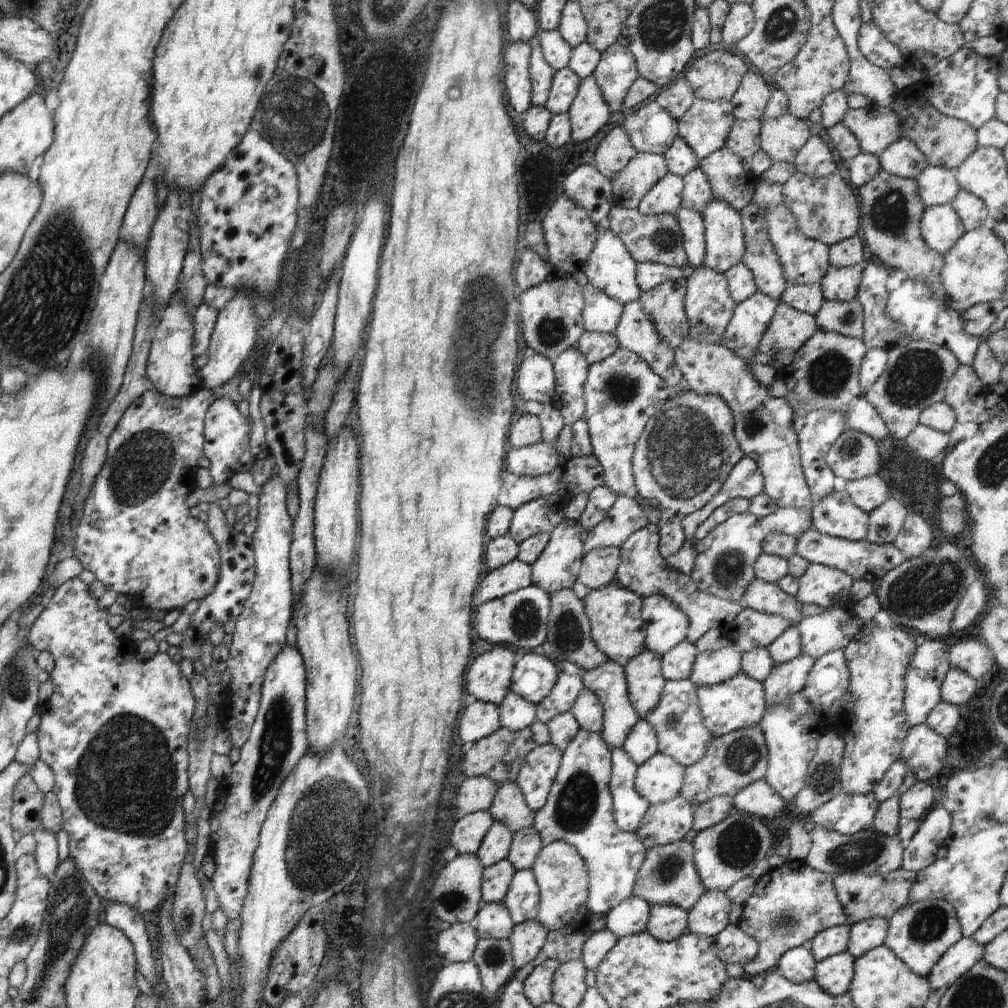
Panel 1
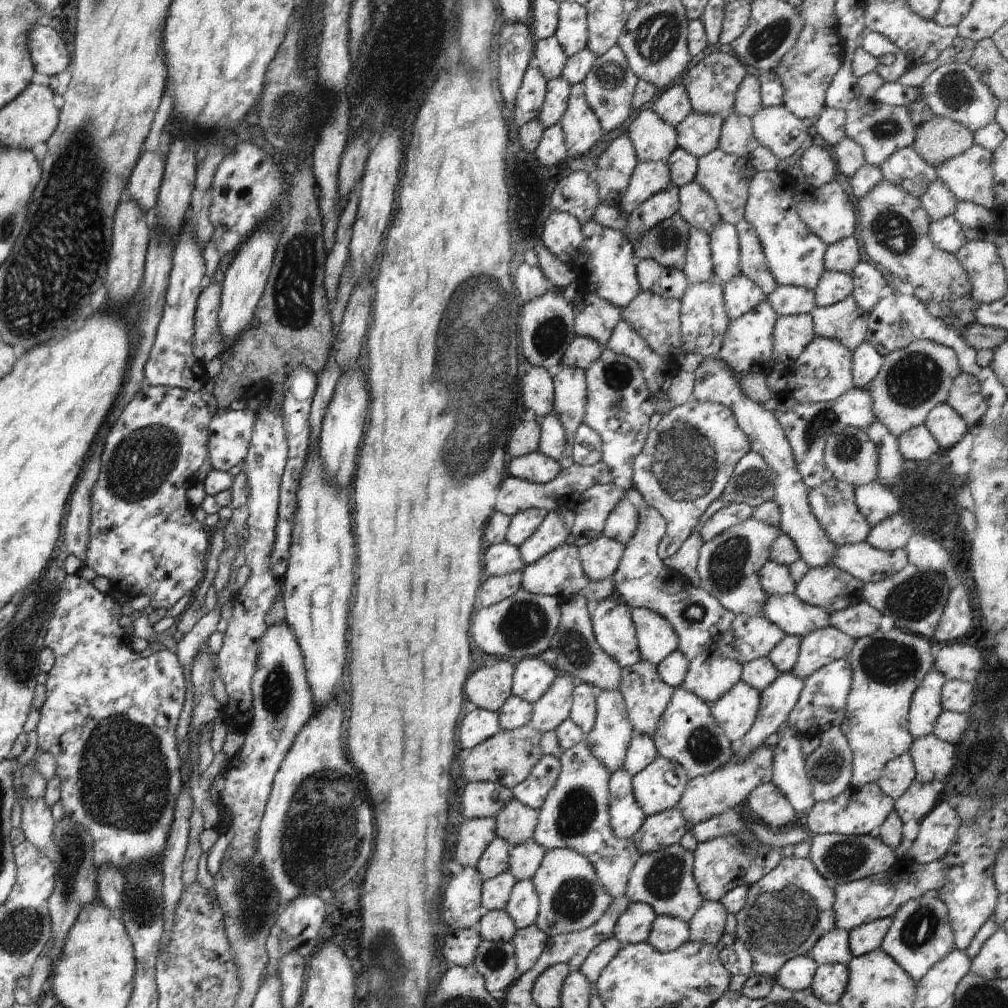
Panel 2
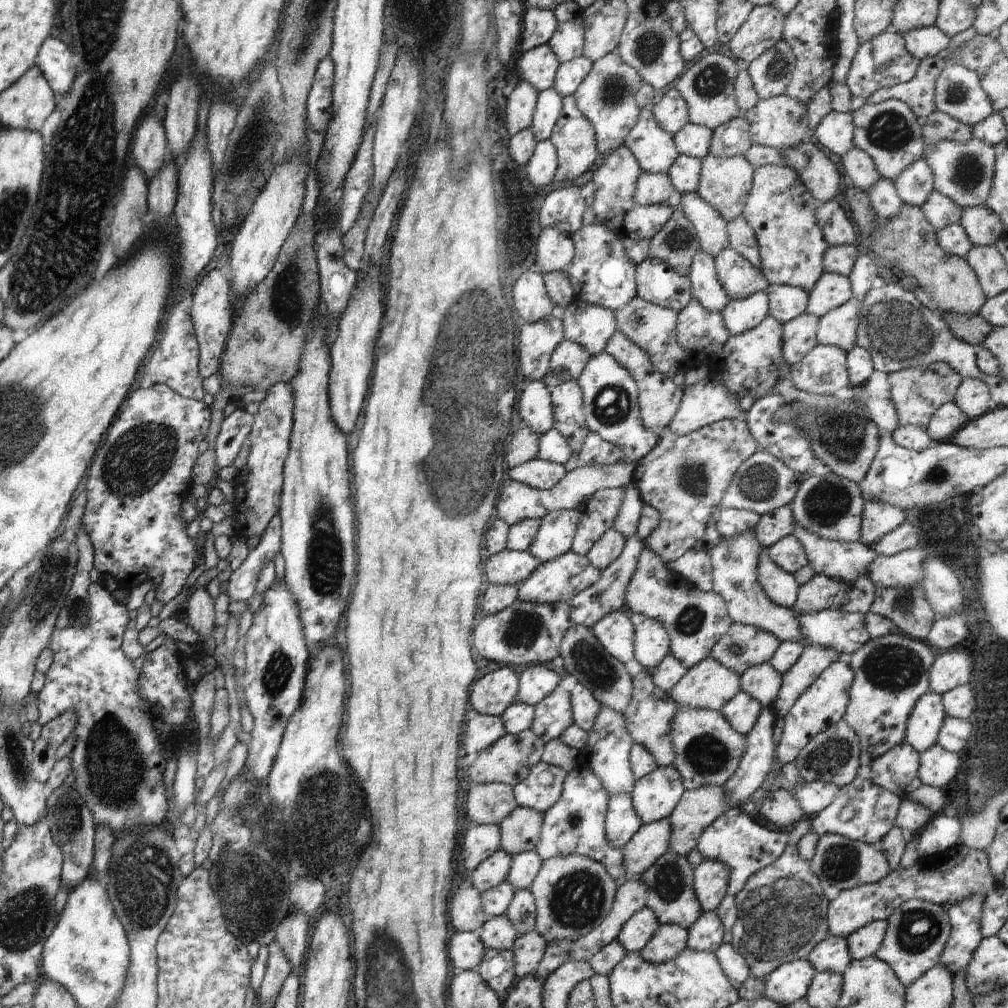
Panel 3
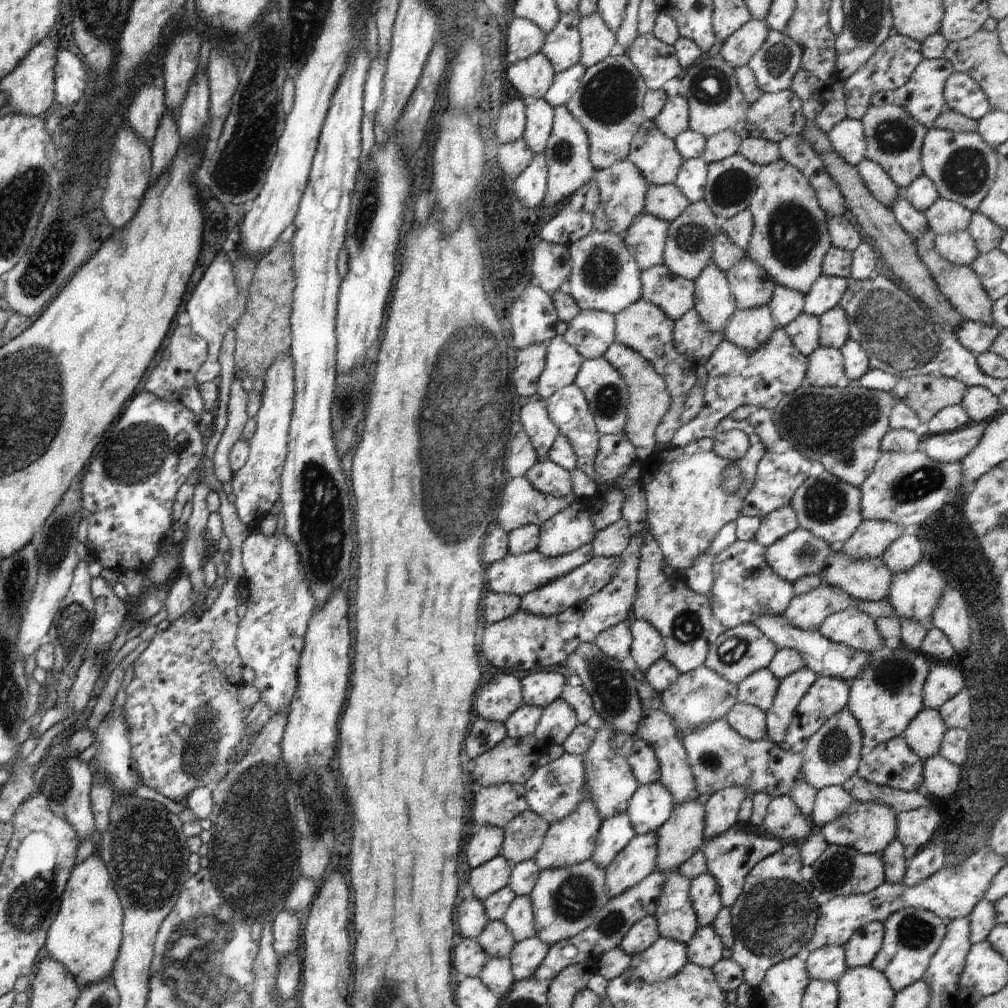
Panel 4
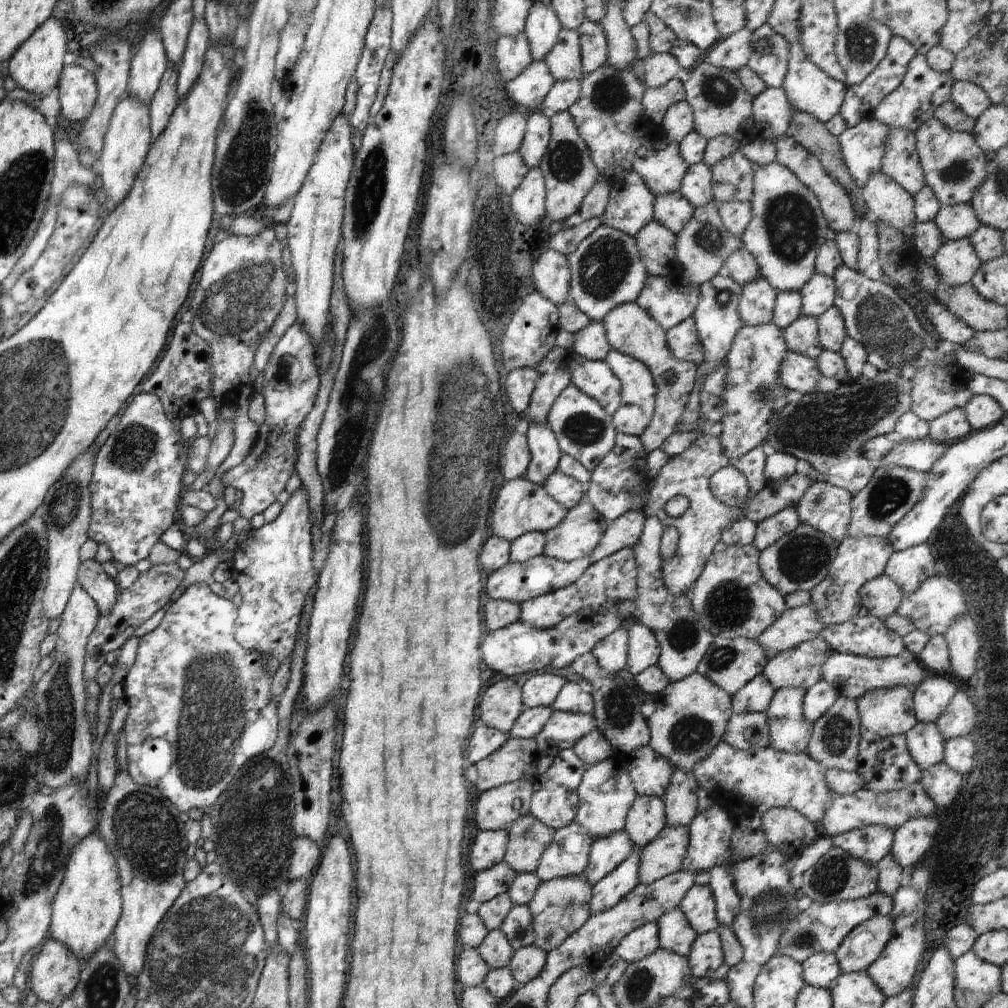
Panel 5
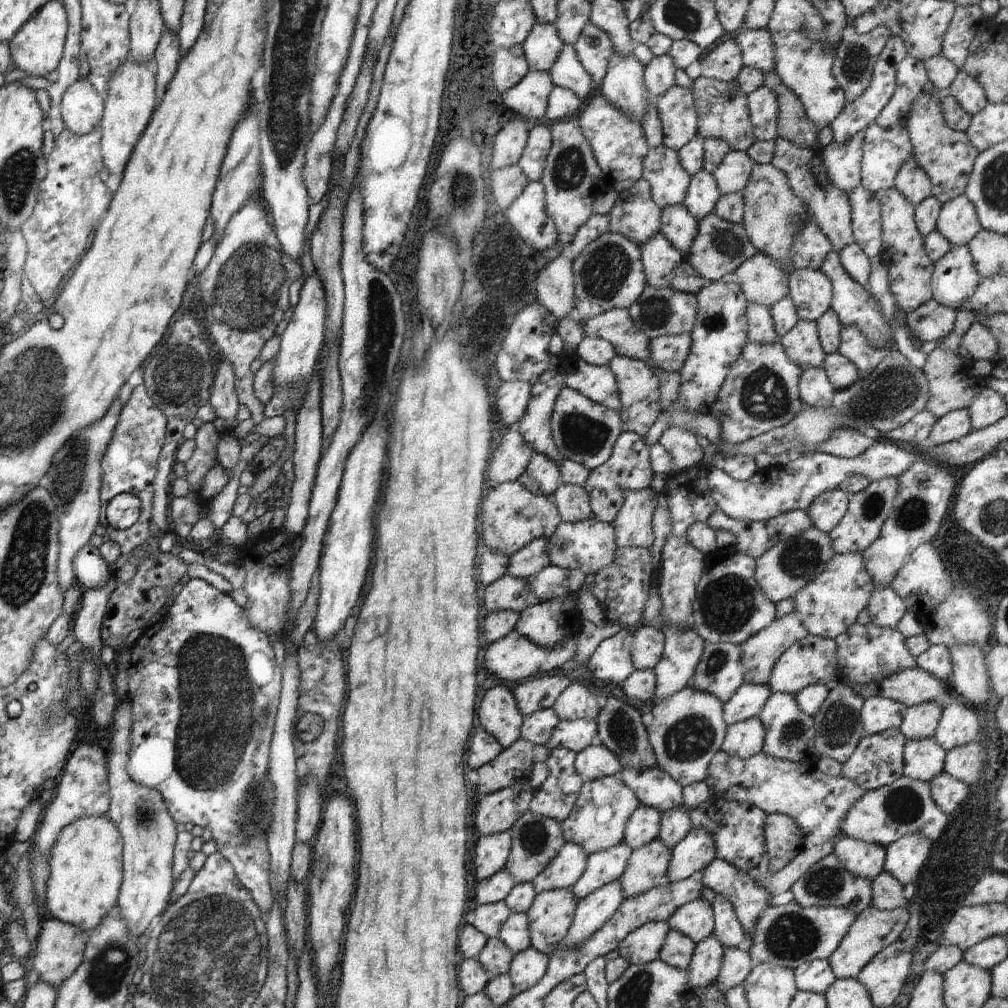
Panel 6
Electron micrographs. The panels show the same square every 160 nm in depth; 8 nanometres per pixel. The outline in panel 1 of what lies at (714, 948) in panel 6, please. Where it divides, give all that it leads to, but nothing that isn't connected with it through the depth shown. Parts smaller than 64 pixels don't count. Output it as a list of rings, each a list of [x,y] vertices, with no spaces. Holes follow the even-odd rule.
[[[705,890],[694,908],[687,912],[687,930],[698,936],[716,937],[729,925],[730,910],[732,903],[725,892]]]

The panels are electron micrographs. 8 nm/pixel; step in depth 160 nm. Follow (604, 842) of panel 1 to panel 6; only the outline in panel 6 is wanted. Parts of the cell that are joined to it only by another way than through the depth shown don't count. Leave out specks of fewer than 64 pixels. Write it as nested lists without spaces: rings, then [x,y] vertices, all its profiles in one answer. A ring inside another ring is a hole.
[[[565,842],[554,860],[531,882],[537,894],[554,889],[568,889],[576,884],[586,870],[588,857],[580,845]]]

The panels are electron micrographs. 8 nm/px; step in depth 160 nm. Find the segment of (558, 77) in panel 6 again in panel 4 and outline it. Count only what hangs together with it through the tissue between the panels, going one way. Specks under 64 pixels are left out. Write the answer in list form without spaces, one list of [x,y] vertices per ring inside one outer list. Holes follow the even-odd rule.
[[[577,12],[561,15],[559,23],[546,35],[539,50],[559,73],[579,63],[581,36],[578,30],[580,15]]]

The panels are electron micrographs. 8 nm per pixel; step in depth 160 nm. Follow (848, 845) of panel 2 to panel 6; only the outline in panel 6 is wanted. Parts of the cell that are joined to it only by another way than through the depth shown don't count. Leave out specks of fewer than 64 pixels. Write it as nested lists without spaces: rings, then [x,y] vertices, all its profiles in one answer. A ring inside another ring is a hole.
[[[834,854],[814,864],[800,880],[791,886],[795,901],[801,907],[838,907],[854,910],[858,913],[871,904],[871,890],[869,880],[851,875]]]

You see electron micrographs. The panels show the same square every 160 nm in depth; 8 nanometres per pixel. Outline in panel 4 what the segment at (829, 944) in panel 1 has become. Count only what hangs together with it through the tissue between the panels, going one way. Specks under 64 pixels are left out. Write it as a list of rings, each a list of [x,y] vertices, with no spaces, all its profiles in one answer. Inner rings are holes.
[[[841,946],[820,947],[804,954],[807,973],[812,981],[830,981],[836,983],[839,976],[846,972],[845,952]]]

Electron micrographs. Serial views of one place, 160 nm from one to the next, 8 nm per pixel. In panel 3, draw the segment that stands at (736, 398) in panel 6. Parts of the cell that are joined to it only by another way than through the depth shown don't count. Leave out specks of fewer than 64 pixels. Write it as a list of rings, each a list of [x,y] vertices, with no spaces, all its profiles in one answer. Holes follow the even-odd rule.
[[[758,291],[742,300],[730,299],[721,312],[730,336],[738,336],[747,330],[756,328],[769,314],[769,298],[766,292]]]

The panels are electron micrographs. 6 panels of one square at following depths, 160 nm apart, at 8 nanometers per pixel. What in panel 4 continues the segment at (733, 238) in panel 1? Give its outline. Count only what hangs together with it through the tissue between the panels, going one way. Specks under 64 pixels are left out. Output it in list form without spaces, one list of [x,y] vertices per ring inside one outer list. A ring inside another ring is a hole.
[[[748,258],[724,274],[729,280],[738,311],[767,305],[777,285],[761,266]]]

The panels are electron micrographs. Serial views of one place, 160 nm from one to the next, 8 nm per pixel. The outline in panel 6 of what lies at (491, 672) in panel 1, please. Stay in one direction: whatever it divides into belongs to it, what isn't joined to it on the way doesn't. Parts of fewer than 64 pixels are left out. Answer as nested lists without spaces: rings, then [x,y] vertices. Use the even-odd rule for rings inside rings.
[[[503,686],[488,690],[478,706],[478,722],[504,749],[521,737],[523,717],[514,695]]]

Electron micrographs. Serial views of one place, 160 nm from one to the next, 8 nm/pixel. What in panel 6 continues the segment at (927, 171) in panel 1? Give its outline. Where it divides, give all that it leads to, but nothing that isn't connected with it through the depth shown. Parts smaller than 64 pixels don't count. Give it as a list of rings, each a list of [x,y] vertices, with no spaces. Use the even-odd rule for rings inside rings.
[[[958,195],[941,204],[937,231],[953,245],[967,245],[981,229],[976,209],[966,198]]]

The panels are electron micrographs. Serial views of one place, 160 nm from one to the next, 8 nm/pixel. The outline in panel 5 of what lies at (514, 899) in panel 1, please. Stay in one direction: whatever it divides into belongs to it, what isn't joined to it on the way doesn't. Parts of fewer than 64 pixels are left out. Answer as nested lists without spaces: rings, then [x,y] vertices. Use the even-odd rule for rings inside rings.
[[[514,904],[510,908],[510,912],[499,930],[506,934],[506,938],[512,944],[513,951],[534,943],[535,932],[532,920],[530,908],[526,904]]]

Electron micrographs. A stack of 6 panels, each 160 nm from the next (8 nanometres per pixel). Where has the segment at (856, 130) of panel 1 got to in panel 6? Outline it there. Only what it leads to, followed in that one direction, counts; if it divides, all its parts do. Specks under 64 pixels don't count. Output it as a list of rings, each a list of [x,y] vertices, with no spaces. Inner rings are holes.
[[[912,157],[898,170],[894,187],[907,201],[915,205],[933,194],[931,186],[931,178]]]

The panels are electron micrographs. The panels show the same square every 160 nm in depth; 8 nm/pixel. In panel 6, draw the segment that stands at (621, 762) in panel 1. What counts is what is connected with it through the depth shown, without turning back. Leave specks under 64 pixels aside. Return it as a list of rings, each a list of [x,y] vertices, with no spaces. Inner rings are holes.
[[[624,842],[609,848],[607,851],[589,855],[586,870],[582,876],[570,887],[572,894],[579,901],[589,894],[618,881],[632,854],[632,849]]]

